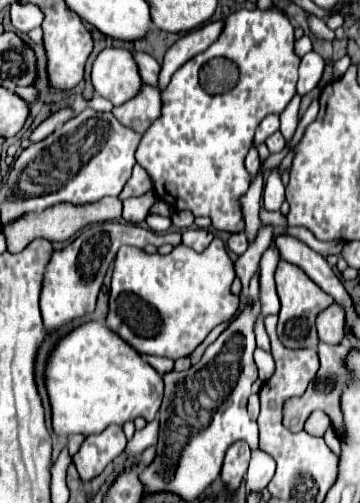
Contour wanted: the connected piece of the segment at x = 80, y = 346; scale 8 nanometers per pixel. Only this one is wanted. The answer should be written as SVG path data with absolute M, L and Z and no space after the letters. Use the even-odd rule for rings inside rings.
M98 321L82 323L80 327L60 337L46 359L44 385L52 407L52 429L58 435L102 433L108 425L124 425L126 421L134 421L136 417L152 421L156 411L160 409L164 393L162 377L132 347L128 347L128 343L124 343L114 331Z

